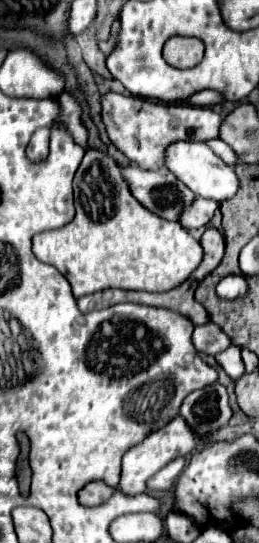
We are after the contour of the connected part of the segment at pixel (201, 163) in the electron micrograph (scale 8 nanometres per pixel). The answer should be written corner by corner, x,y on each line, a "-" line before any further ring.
174,142
168,150
166,150
166,166
190,188
194,190
198,196
202,198
212,198
216,202
224,202
236,196
238,188
240,188
240,180
234,172
232,166
228,166
226,162
222,162
222,158
218,158
206,144
200,142

